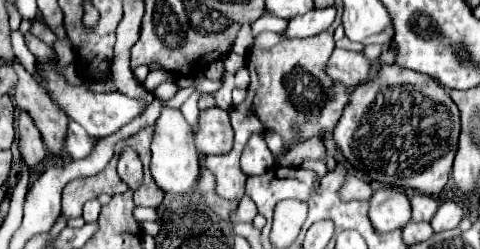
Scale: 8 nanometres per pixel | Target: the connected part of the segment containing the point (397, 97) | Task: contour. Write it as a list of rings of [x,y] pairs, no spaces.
[[[382,65],[378,67],[376,79],[358,85],[348,95],[344,113],[334,127],[334,143],[354,169],[382,185],[416,189],[426,195],[438,195],[444,189],[452,171],[458,135],[460,113],[444,87],[428,75],[408,71],[398,65]]]

